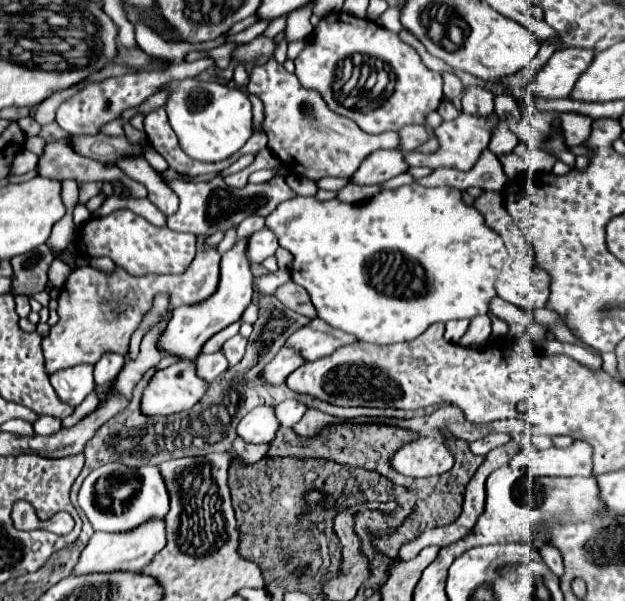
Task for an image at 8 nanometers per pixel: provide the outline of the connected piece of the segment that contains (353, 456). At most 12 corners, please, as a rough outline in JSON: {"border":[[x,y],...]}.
{"border":[[330,425],[302,439],[278,429],[266,457],[320,457],[408,477],[388,459],[414,435],[384,425]]}

